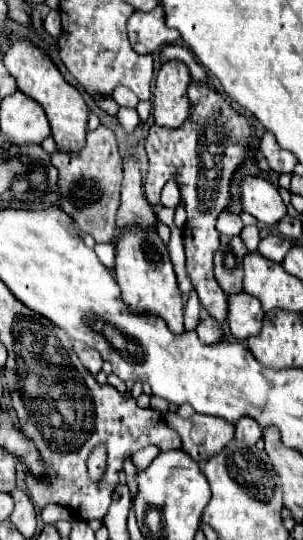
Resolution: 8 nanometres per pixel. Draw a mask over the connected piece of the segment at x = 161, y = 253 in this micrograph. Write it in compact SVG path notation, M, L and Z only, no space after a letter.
M127 228L115 246L115 280L121 288L123 302L133 314L151 314L169 326L173 334L183 334L183 298L177 288L173 264L169 260L167 246L155 234L155 230Z

